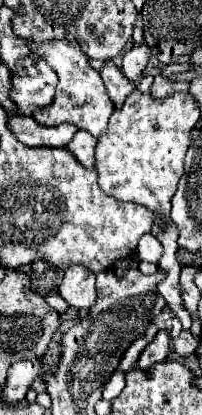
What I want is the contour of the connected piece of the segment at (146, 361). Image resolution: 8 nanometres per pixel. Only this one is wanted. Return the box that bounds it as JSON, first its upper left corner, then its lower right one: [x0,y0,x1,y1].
[135,330,171,370]

